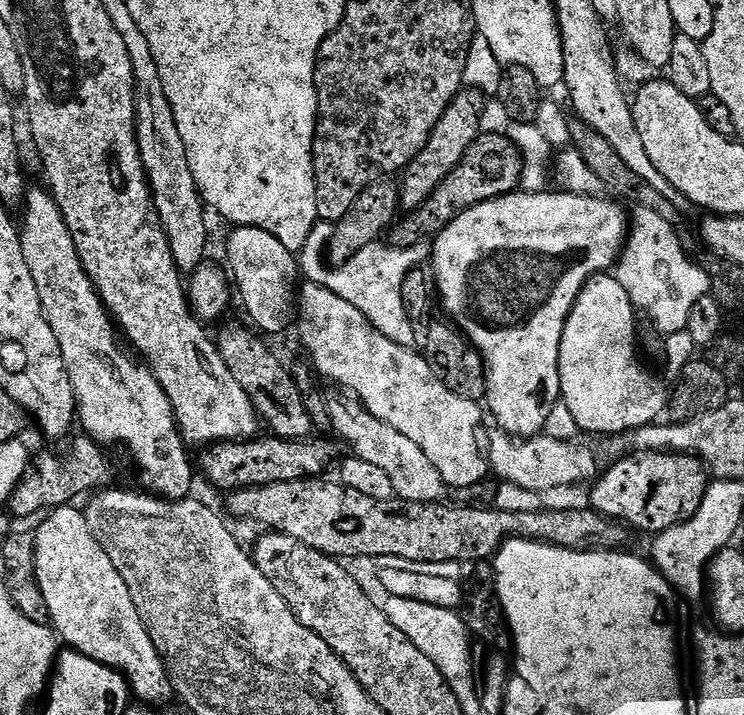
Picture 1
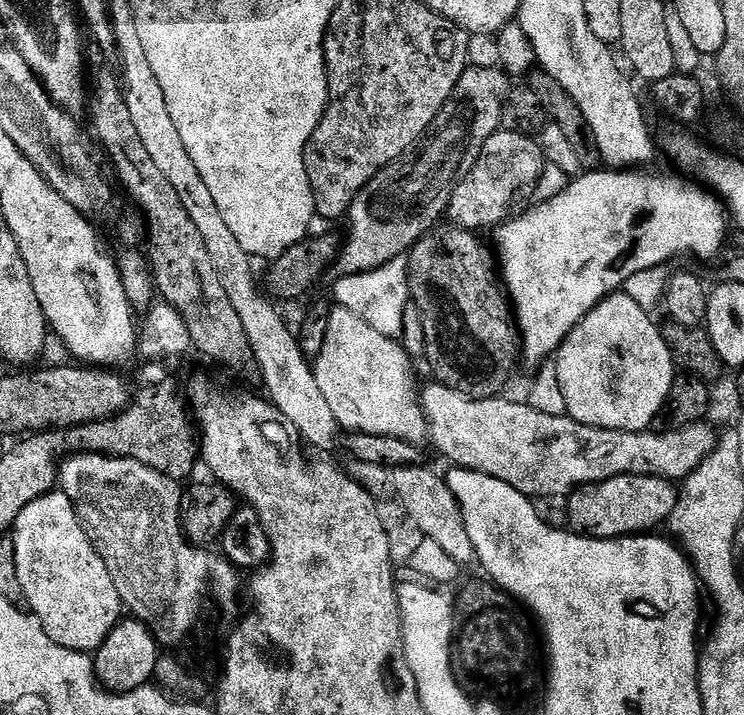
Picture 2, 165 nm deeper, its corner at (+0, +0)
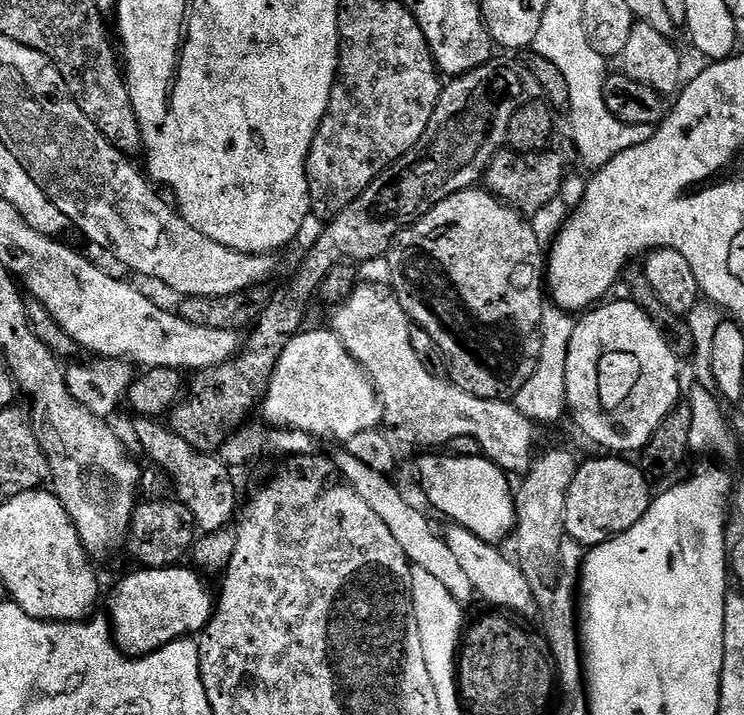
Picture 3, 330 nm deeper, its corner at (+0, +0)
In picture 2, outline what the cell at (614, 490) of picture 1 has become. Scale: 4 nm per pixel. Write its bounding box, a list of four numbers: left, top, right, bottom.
[567,476,678,540]

